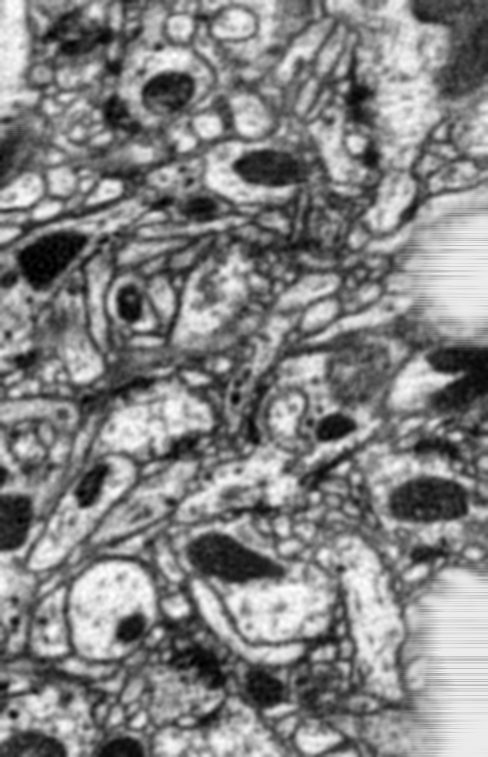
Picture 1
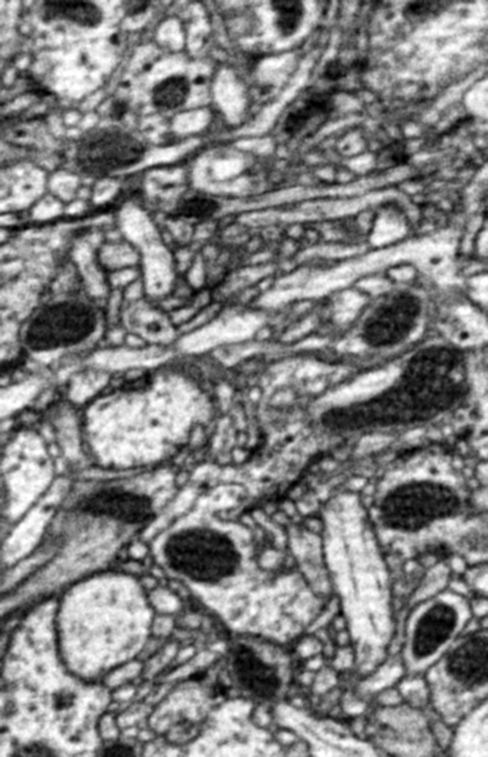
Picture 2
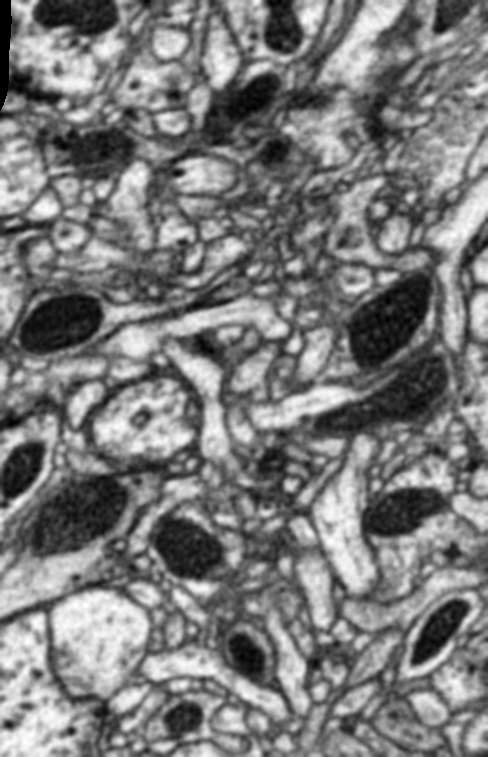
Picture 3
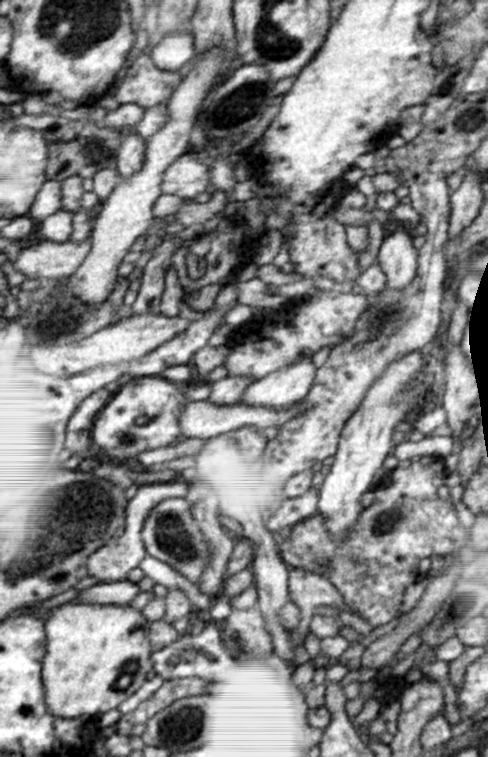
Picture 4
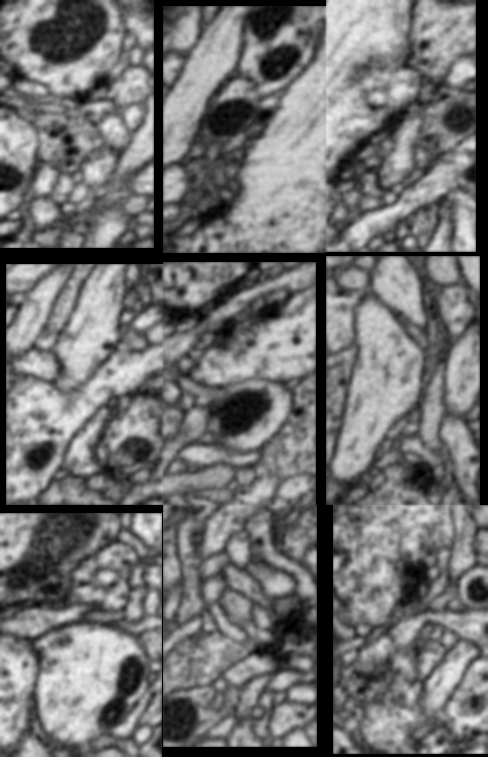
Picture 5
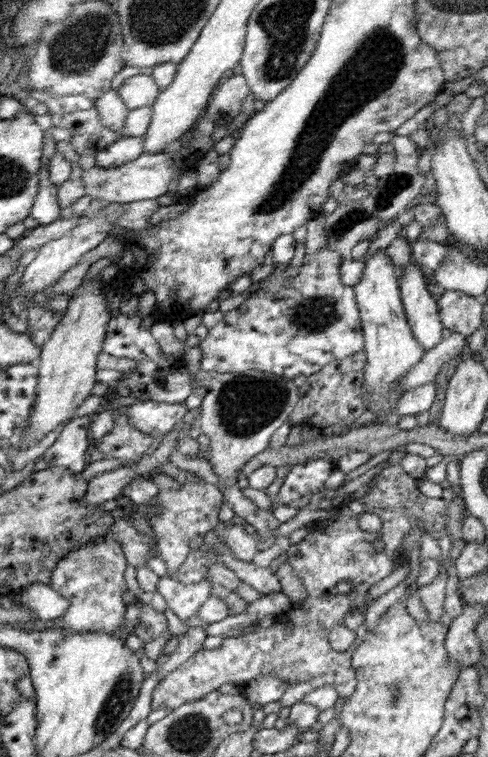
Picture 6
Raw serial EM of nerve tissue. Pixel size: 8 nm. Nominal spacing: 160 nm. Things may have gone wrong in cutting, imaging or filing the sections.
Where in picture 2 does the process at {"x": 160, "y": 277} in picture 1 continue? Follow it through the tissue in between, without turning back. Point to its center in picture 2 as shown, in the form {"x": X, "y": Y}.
{"x": 157, "y": 262}

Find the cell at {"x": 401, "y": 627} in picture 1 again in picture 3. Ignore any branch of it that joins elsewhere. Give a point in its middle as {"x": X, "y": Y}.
{"x": 338, "y": 512}

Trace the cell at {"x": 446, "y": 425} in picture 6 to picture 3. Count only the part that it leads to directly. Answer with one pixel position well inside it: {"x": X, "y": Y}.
{"x": 486, "y": 308}

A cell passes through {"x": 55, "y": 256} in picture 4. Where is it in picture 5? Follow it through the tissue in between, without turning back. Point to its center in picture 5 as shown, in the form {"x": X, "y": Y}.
{"x": 28, "y": 271}

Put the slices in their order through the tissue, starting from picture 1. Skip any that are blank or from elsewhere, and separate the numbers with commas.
1, 2, 3, 4, 5, 6

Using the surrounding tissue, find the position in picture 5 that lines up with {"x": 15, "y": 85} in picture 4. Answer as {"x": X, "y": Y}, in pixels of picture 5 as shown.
{"x": 6, "y": 80}

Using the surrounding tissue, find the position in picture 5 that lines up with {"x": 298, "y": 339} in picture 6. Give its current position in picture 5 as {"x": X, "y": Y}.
{"x": 288, "y": 348}

